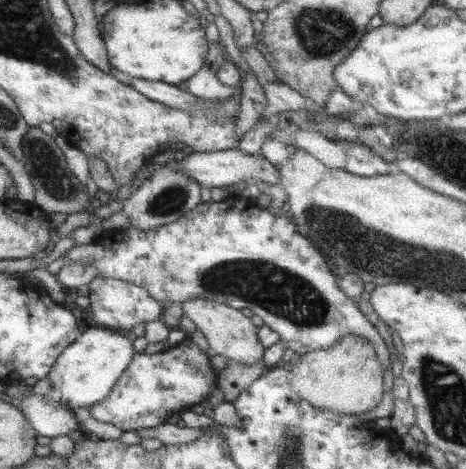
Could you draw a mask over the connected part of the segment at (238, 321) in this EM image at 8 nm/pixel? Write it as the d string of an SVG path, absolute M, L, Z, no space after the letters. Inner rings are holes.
M202 298L186 300L180 304L184 315L189 317L205 335L209 343L208 349L205 350L208 357L222 355L243 364L251 364L263 359L265 347L260 345L260 340L257 336L258 327L254 326L252 318L246 317L240 312L241 309Z

